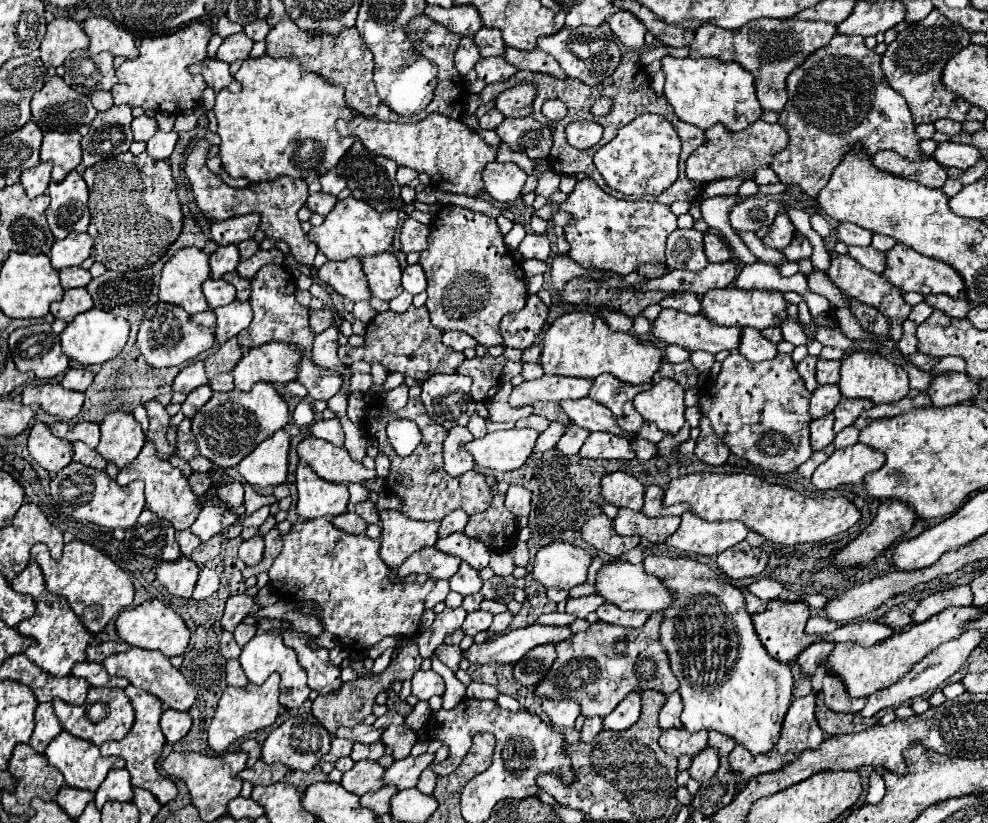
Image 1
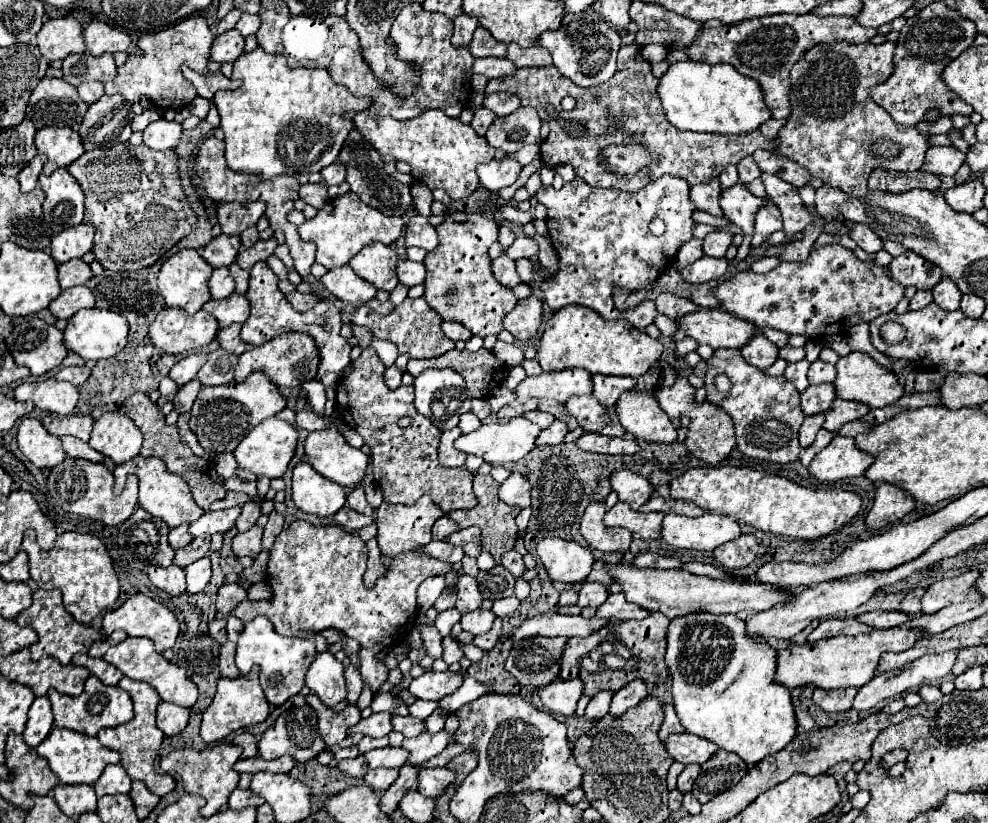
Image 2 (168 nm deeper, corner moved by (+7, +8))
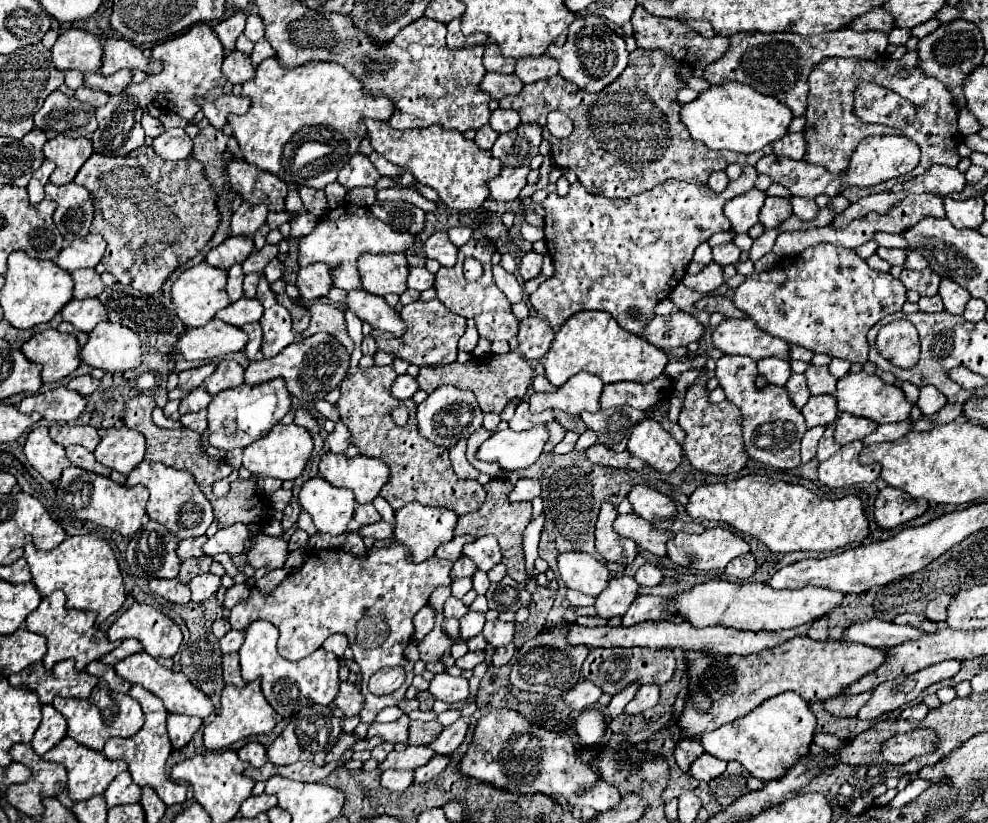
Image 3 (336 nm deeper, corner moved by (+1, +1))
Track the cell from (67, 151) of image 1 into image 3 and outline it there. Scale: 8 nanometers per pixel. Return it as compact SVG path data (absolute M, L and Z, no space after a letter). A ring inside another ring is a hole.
M54 137L44 145L44 157L56 163L54 173L50 175L50 183L62 185L70 183L80 165L92 155L92 143L86 137L70 139L70 137Z

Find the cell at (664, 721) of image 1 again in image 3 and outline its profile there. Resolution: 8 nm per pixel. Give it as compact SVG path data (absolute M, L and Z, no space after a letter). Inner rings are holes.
M682 739L674 749L674 759L676 759L676 765L684 773L688 773L694 759L698 759L702 753L704 753L704 747L698 739Z

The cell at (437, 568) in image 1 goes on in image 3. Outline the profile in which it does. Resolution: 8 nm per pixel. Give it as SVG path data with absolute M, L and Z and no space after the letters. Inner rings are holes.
M460 557L460 559L454 563L450 577L454 577L454 579L460 579L460 577L472 577L476 571L478 571L478 567L474 565L474 561L470 561L468 557Z

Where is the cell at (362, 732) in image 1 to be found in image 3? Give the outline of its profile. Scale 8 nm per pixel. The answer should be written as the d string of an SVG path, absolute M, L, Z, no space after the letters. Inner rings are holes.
M402 715L398 721L392 721L392 723L370 725L368 737L380 735L388 743L408 743L408 727L410 727L410 717Z

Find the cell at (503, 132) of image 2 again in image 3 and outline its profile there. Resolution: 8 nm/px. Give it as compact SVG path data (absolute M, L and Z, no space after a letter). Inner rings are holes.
M518 125L514 131L504 133L496 139L490 149L492 157L498 157L502 165L530 165L532 157L538 155L542 141L542 127L538 125Z

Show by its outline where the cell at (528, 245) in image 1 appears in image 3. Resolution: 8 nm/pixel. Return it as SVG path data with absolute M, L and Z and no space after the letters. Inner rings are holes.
M526 253L518 265L518 273L520 273L520 279L522 281L530 281L534 277L538 277L542 271L542 255L540 253Z

